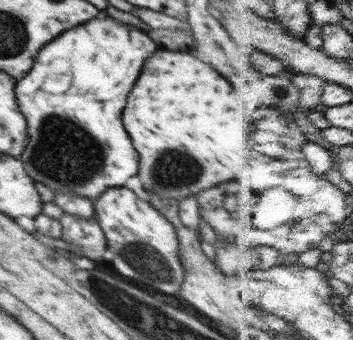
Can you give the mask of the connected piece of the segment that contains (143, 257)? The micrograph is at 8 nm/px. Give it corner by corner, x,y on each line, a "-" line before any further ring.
110,187
95,198
94,204
95,219
103,229
108,248
114,254
113,266
123,276
129,276
129,284
171,305
168,294
180,292
184,279
174,226
153,205
139,199
127,187

